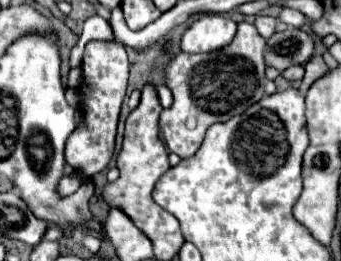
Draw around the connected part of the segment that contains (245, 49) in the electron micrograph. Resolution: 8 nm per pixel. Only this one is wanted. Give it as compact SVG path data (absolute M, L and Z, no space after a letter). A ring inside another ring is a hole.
M249 22L237 24L237 34L231 44L209 54L185 54L179 52L169 64L165 64L165 86L173 94L171 108L161 112L159 128L165 132L165 144L179 158L193 156L211 124L227 122L231 116L243 114L245 108L257 104L265 96L265 40L257 28ZM235 58L235 60L219 60Z

